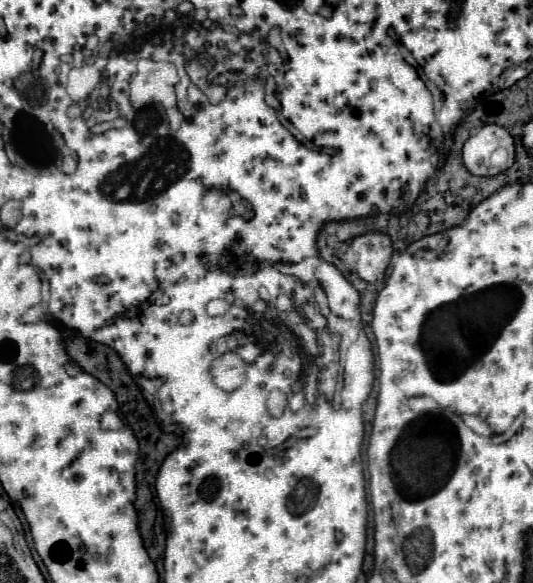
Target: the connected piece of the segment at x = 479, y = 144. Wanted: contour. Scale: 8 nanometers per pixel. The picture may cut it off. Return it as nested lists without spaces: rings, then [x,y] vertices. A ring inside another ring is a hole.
[[[499,125],[481,127],[463,145],[463,163],[467,171],[481,177],[493,177],[503,173],[513,165],[513,157],[515,157],[513,137],[509,135],[507,129]],[[497,149],[503,149],[507,153],[507,159],[491,159],[491,155]]]

